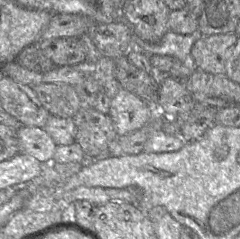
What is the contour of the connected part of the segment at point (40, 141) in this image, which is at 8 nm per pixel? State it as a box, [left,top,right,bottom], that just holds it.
[17,125,57,164]

